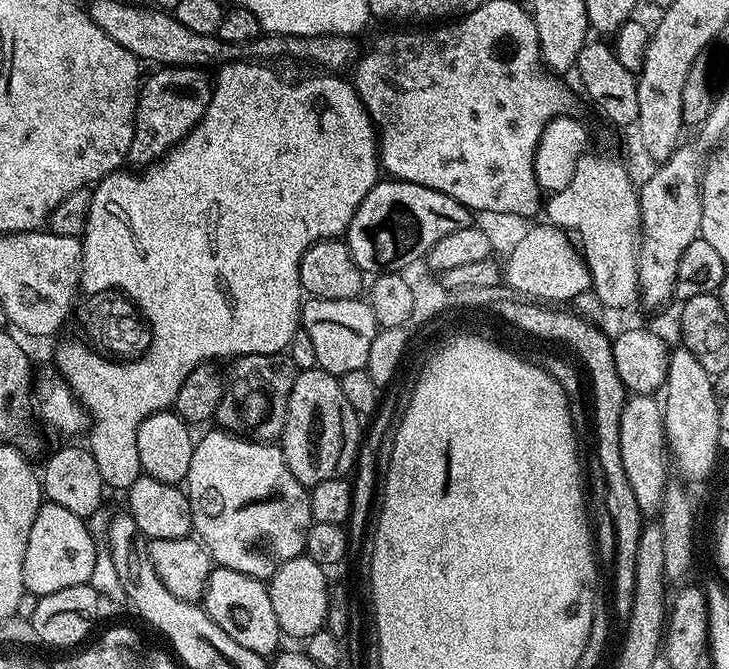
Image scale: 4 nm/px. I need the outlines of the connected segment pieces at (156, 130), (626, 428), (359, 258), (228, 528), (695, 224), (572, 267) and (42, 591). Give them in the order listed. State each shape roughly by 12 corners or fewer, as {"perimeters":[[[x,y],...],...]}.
{"perimeters":[[[164,66],[143,81],[127,163],[143,170],[198,126],[213,81]],[[655,395],[622,410],[622,467],[638,510],[664,505],[670,453]],[[377,179],[346,233],[365,274],[403,273],[473,223],[462,202]],[[215,431],[186,491],[219,567],[267,581],[304,552],[283,447]],[[681,143],[639,185],[639,303],[674,296],[700,236],[700,152]],[[541,222],[516,240],[502,280],[537,302],[591,289],[579,247]],[[41,503],[22,562],[41,597],[89,583],[97,537],[85,517]]]}

